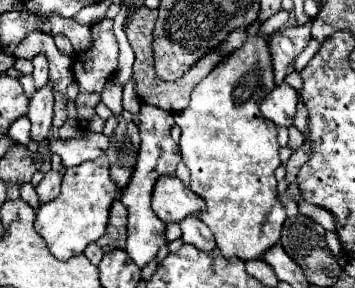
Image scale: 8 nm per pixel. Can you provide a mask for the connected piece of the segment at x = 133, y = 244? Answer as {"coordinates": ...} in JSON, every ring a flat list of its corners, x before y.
{"coordinates":[[142,104,140,108,140,152,138,152,138,162,132,174,132,184,126,186,122,192,122,204,128,208,128,238,126,238,126,254,132,258,132,262,138,264,138,268,144,268,150,260,156,258,158,250,166,246,166,224,152,212,150,208,150,194,152,186,160,176,174,174,176,164,180,162,180,150,178,144,170,138,170,128,174,126,174,116,172,112,160,110,156,106]]}

